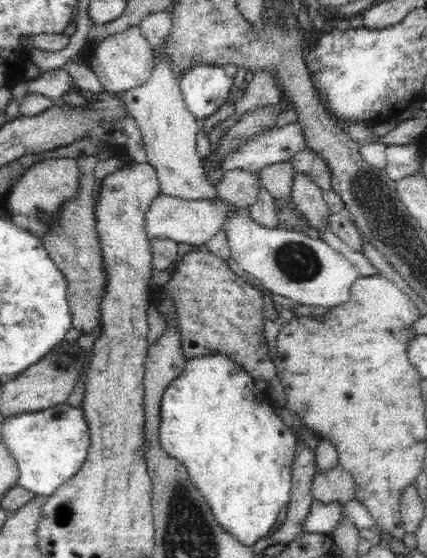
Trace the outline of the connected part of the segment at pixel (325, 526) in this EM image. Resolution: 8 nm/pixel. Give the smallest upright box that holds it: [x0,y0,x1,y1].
[295,500,340,537]

